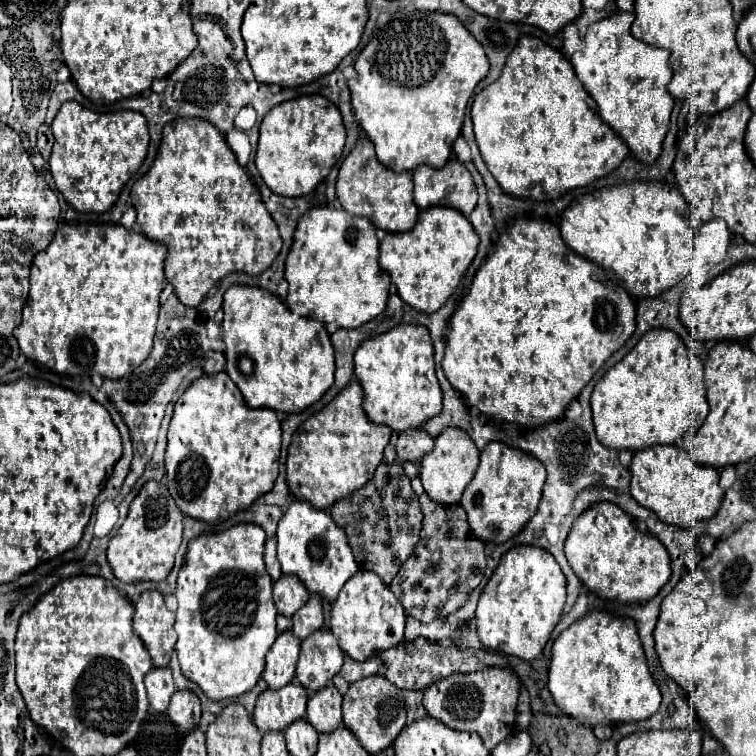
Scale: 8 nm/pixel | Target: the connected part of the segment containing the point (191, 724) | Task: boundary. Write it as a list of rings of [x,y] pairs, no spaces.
[[[177,690],[171,696],[171,704],[167,712],[169,712],[169,718],[177,726],[181,726],[183,730],[191,730],[199,724],[201,704],[199,704],[199,698],[191,690]]]

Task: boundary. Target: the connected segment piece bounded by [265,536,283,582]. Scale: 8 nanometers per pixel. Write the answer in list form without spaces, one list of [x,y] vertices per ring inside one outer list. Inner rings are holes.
[[[275,536],[265,540],[265,566],[267,566],[267,572],[271,574],[273,582],[277,582],[283,572],[281,572],[281,568],[277,564],[277,558],[275,558]]]

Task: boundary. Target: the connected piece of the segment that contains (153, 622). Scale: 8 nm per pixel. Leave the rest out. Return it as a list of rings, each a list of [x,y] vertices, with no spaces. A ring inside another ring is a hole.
[[[145,590],[135,604],[133,628],[137,636],[143,640],[145,648],[151,654],[153,666],[169,666],[171,652],[177,642],[177,634],[173,630],[175,614],[167,610],[163,594],[157,590]]]

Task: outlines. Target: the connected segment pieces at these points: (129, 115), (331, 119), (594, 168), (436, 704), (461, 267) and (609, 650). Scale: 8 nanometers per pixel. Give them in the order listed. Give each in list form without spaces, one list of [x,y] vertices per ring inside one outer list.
[[[65,102],[53,124],[53,154],[49,172],[57,190],[77,212],[107,212],[117,202],[121,188],[147,156],[147,120],[133,110],[97,113],[77,102]]]
[[[299,96],[289,102],[283,102],[267,112],[259,126],[259,146],[255,156],[255,166],[265,180],[265,184],[277,192],[279,196],[305,196],[313,192],[313,188],[327,178],[333,164],[343,156],[345,146],[345,126],[339,108],[327,100],[325,96]]]
[[[523,36],[521,44],[517,44],[517,48],[513,48],[509,54],[505,72],[501,72],[501,80],[485,86],[485,90],[475,96],[471,104],[471,118],[475,140],[489,172],[495,176],[499,186],[505,188],[503,192],[519,198],[557,198],[567,190],[607,176],[629,154],[629,148],[625,142],[621,142],[621,136],[617,136],[613,128],[609,128],[609,124],[597,116],[597,106],[589,92],[581,88],[571,62],[557,48],[535,36]]]
[[[487,668],[471,674],[455,674],[431,684],[425,692],[423,706],[429,716],[441,720],[445,726],[459,732],[477,732],[491,752],[515,730],[517,698],[521,680],[511,668]]]
[[[445,206],[425,208],[419,212],[419,218],[413,230],[385,234],[385,238],[379,244],[379,266],[385,272],[389,272],[393,284],[397,286],[399,296],[411,308],[421,310],[421,312],[437,312],[459,286],[461,276],[465,274],[465,270],[469,268],[471,260],[477,254],[477,246],[479,246],[479,236],[473,224],[465,216],[461,216],[461,212],[457,212],[455,208],[445,208]]]
[[[591,610],[583,618],[575,620],[567,630],[563,630],[551,648],[551,664],[549,664],[549,682],[547,682],[555,704],[571,714],[577,716],[581,724],[595,726],[595,724],[615,724],[615,722],[633,722],[645,720],[659,710],[661,692],[651,678],[647,668],[647,660],[641,648],[641,640],[637,634],[637,626],[631,618],[613,616],[605,610]]]

